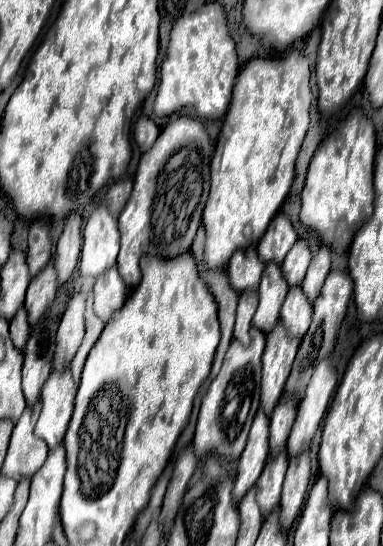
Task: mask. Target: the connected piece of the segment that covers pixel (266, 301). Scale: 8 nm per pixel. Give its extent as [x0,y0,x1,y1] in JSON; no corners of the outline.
[254,262,290,332]

